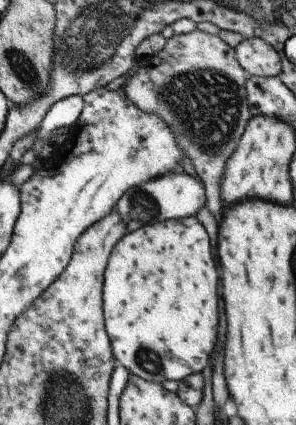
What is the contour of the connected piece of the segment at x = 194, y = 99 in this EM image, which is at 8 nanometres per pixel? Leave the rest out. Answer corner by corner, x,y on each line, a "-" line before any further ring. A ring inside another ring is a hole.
194,29
166,39
163,48
137,66
119,88
140,112
156,114
166,126
170,126
178,148
190,160
204,186
205,208
216,222
220,222
223,208
218,186
224,174
224,164
236,150
246,123
252,116
246,100
247,77
236,62
233,48
218,35

